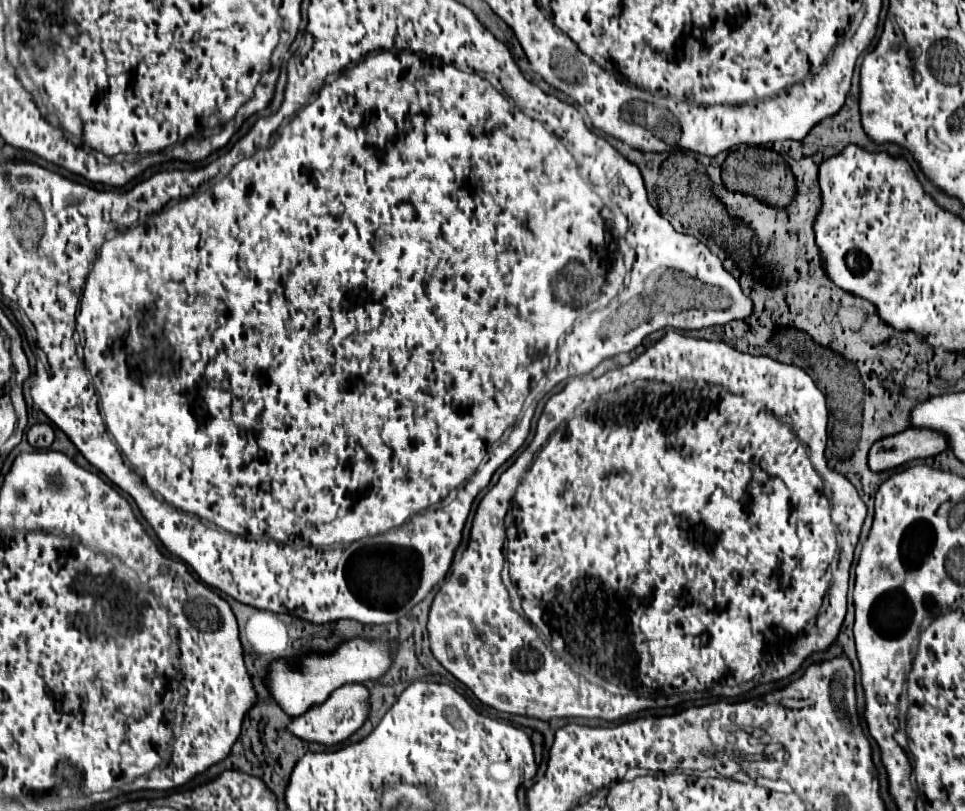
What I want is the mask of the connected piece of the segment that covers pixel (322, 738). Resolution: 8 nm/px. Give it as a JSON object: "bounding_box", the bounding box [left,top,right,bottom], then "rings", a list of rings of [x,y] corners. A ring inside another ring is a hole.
{"bounding_box":[287,684,371,746],"rings":[[[345,684],[337,690],[333,690],[333,694],[329,694],[325,704],[313,706],[313,710],[307,710],[301,716],[293,716],[287,730],[289,730],[289,734],[293,734],[305,742],[335,746],[335,744],[341,744],[343,740],[347,740],[353,732],[357,732],[361,728],[361,724],[369,716],[369,710],[371,710],[369,688],[365,688],[363,684],[361,686],[359,684]]]}

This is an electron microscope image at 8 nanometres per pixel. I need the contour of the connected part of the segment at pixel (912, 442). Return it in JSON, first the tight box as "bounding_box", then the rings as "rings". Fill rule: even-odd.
{"bounding_box":[869,428,947,472],"rings":[[[909,428],[889,438],[877,440],[869,450],[869,468],[873,472],[893,470],[913,460],[937,456],[945,448],[947,442],[939,432]]]}

